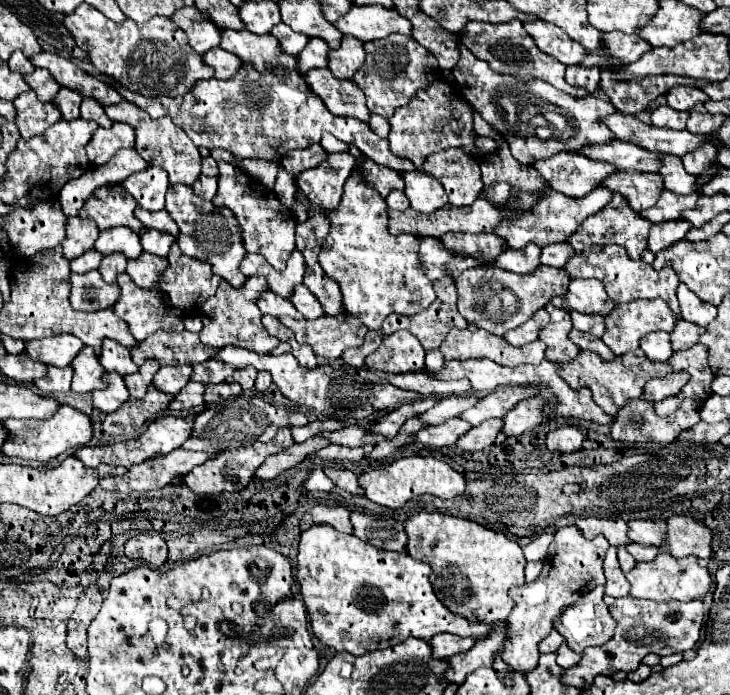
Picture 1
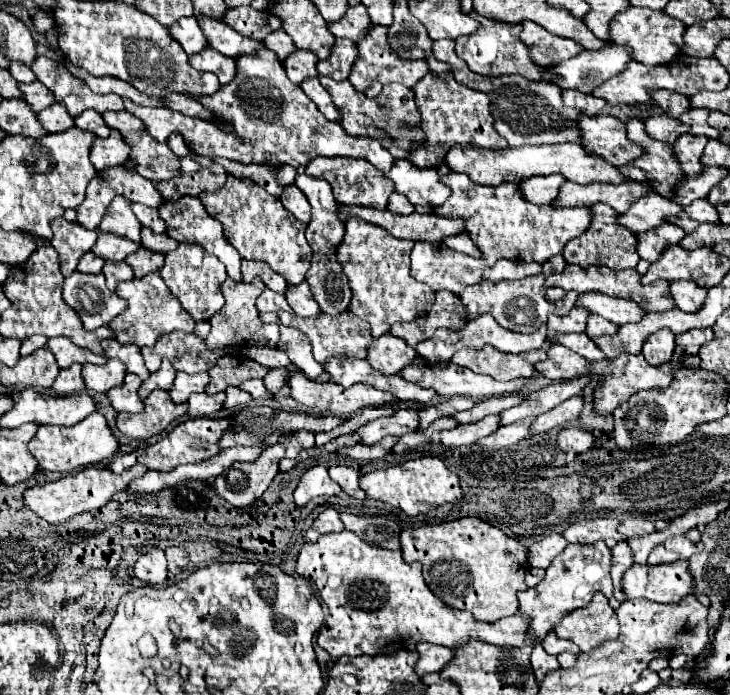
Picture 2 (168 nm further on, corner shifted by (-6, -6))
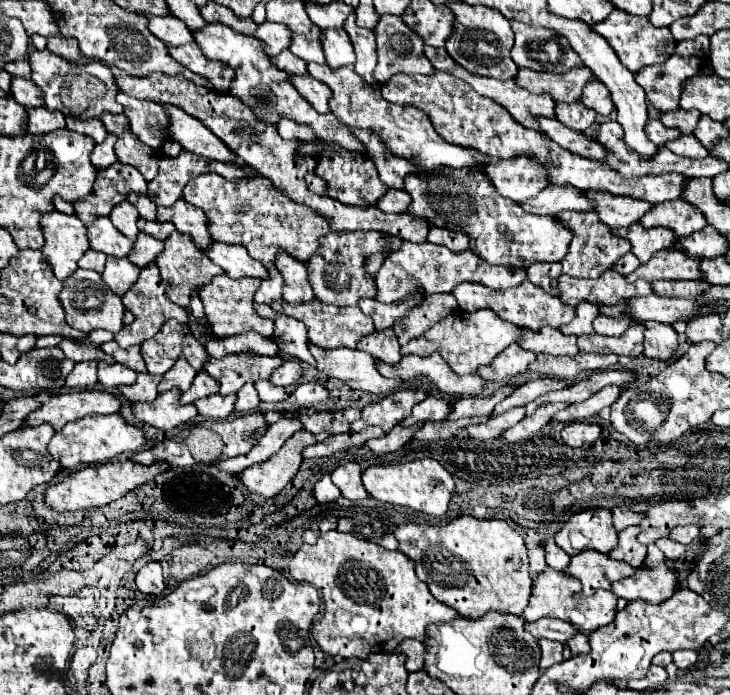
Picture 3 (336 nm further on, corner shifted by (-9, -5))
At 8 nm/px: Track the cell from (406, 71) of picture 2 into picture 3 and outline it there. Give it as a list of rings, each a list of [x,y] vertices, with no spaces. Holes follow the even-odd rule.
[[[351,14],[351,18],[347,18],[347,26],[343,26],[353,42],[355,48],[355,72],[371,86],[371,88],[381,88],[383,84],[375,80],[373,70],[377,68],[377,44],[375,44],[375,34],[367,28],[359,28],[355,24],[355,14]]]

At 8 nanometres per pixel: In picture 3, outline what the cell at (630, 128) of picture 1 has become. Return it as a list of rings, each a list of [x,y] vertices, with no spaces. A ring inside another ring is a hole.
[[[539,118],[539,124],[541,124],[541,130],[553,142],[557,142],[561,148],[573,154],[579,154],[589,160],[603,160],[607,156],[607,148],[595,136],[587,136],[585,132],[571,130],[563,126],[559,120],[551,120],[551,118]]]

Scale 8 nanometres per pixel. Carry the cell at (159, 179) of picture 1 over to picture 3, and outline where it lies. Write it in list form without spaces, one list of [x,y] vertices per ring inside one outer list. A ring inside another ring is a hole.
[[[115,162],[99,170],[93,192],[87,196],[87,224],[95,222],[95,218],[109,216],[113,206],[123,202],[129,192],[147,194],[147,180],[137,168]]]

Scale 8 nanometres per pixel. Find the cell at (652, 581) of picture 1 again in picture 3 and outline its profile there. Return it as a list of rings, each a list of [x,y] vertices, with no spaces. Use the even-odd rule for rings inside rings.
[[[651,544],[643,566],[629,578],[615,582],[613,594],[625,600],[647,600],[651,604],[661,604],[669,600],[679,586],[679,572],[667,564],[663,552]]]

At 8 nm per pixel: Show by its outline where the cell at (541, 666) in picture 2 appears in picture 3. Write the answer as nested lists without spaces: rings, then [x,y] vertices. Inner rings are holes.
[[[541,638],[539,646],[541,646],[541,654],[543,654],[541,664],[539,664],[541,670],[547,670],[549,666],[563,662],[563,644],[561,642],[551,642],[551,640]]]

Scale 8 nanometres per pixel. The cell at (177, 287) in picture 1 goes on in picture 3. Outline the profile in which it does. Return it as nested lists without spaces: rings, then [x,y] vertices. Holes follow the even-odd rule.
[[[173,232],[171,238],[167,238],[165,250],[159,254],[155,264],[161,270],[161,278],[169,284],[167,296],[171,298],[171,302],[183,308],[189,308],[193,292],[199,292],[207,282],[213,280],[213,276],[223,274],[223,268],[219,268],[211,258],[207,258],[205,252],[199,250],[191,238],[187,238],[187,234],[179,234],[179,232]]]

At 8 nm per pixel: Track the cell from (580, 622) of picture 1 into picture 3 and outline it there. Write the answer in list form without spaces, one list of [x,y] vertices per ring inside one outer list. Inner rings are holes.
[[[547,568],[533,582],[531,598],[529,598],[527,608],[523,610],[523,618],[527,622],[535,622],[535,620],[539,620],[543,616],[559,618],[559,620],[569,622],[575,630],[579,630],[583,634],[589,634],[591,630],[599,628],[599,626],[605,626],[605,624],[611,624],[615,620],[615,614],[617,614],[617,598],[615,598],[615,594],[611,594],[607,590],[599,590],[591,598],[585,598],[583,602],[575,602],[573,596],[575,596],[575,578],[567,578],[567,574]]]

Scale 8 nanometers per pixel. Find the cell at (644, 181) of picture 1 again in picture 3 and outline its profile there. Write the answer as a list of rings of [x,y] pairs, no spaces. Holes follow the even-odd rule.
[[[551,184],[547,190],[541,190],[539,196],[531,198],[531,202],[521,204],[531,214],[559,214],[563,210],[593,210],[593,200],[587,196],[587,190],[579,190],[575,186],[557,186]]]

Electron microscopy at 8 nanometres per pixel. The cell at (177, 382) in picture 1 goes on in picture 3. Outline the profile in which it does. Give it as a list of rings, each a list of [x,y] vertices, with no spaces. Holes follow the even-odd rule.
[[[197,372],[191,388],[181,394],[181,402],[183,404],[193,404],[195,400],[217,394],[217,392],[219,392],[219,382],[213,376],[209,376],[207,372]]]

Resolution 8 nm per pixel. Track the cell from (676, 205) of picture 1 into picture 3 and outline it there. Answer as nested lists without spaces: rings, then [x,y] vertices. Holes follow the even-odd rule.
[[[591,192],[591,198],[595,202],[595,210],[599,212],[599,218],[613,230],[627,228],[633,222],[639,222],[647,210],[651,210],[651,202],[637,200],[631,196],[615,196],[609,192]]]

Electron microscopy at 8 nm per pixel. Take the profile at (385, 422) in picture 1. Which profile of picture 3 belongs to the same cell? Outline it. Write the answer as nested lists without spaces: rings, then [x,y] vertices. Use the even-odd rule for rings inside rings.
[[[505,386],[497,390],[491,396],[479,396],[479,398],[459,398],[455,404],[451,404],[451,412],[447,420],[459,420],[463,416],[489,416],[495,404],[499,404],[507,394],[511,394],[511,386]]]

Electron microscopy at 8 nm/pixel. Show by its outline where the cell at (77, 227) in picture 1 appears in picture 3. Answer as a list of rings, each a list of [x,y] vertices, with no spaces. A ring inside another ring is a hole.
[[[53,210],[43,216],[43,234],[43,254],[47,254],[55,276],[59,280],[67,280],[77,270],[77,260],[91,248],[87,228],[79,218],[75,218],[75,214],[67,216]]]

